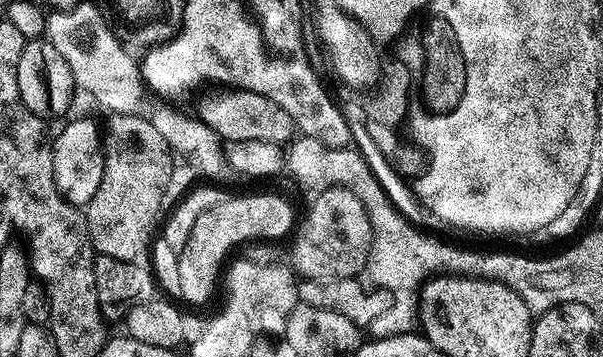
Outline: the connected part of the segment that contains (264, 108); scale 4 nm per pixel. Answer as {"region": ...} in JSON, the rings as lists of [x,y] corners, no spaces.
{"region":[[[209,89],[197,103],[196,118],[205,122],[226,144],[239,141],[267,141],[288,144],[294,138],[291,117],[273,101],[254,91],[240,89]]]}

